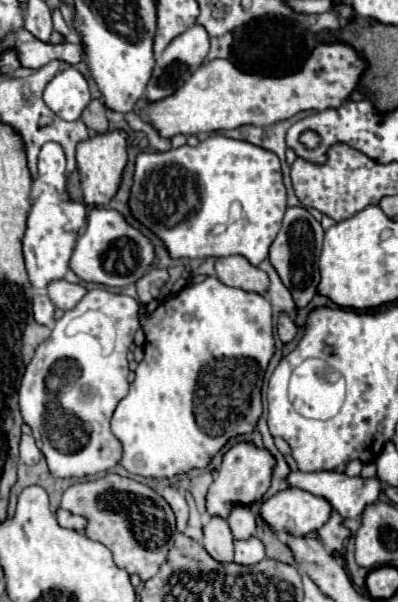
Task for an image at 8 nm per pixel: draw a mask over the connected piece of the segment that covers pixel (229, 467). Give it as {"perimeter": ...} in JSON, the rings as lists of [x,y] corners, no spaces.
{"perimeter":[[[241,441],[241,443],[233,445],[223,455],[223,463],[221,463],[219,471],[215,473],[215,481],[209,487],[209,493],[207,493],[209,513],[219,515],[219,517],[227,517],[229,509],[235,503],[251,505],[255,501],[261,501],[261,497],[265,495],[265,491],[271,485],[273,467],[275,467],[275,457],[265,447],[257,447],[251,441]]]}

